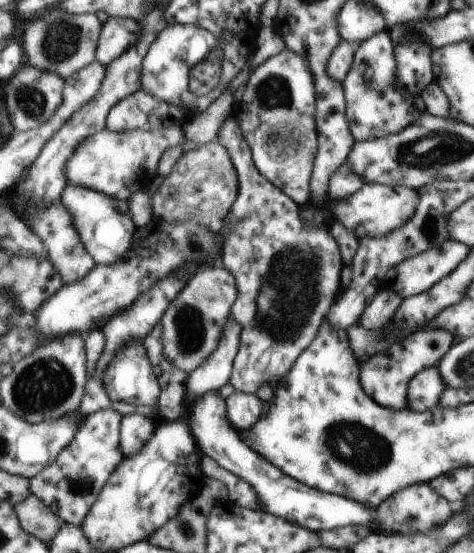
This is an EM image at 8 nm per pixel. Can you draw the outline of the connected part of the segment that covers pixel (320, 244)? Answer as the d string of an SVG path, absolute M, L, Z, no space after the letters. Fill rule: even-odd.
M231 117L221 125L218 142L228 150L229 157L239 174L239 198L232 206L232 211L218 228L225 237L221 257L225 269L233 269L237 273L237 281L241 281L241 301L232 305L231 316L241 325L241 343L234 359L229 383L234 391L256 394L261 385L271 385L273 393L281 383L281 377L289 373L301 353L316 339L321 323L326 318L329 307L333 305L339 291L339 273L341 257L339 243L332 233L327 231L323 223L311 223L305 227L291 229L291 207L289 196L268 180L256 168L252 158L252 148L235 118Z

